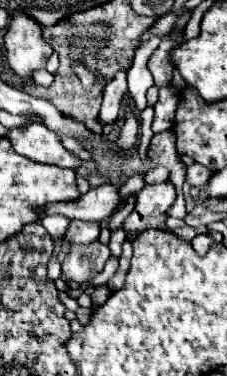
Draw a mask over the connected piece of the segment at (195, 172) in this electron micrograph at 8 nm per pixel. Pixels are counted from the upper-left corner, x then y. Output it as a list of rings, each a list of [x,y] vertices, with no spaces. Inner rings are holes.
[[[195,163],[195,165],[187,167],[187,177],[185,177],[185,181],[187,181],[191,187],[201,187],[201,185],[205,185],[205,183],[209,181],[209,169],[203,167],[203,165],[199,165],[199,163]]]

